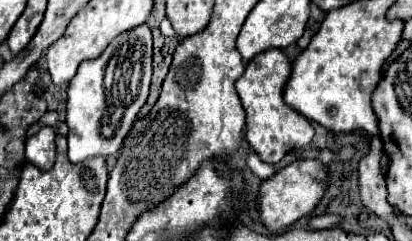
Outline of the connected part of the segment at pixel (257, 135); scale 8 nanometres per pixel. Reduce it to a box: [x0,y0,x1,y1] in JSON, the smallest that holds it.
[235,49,313,163]

